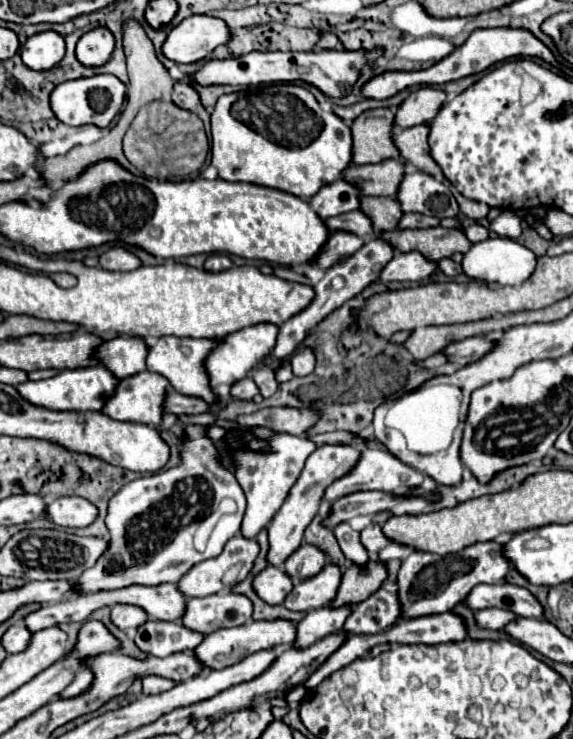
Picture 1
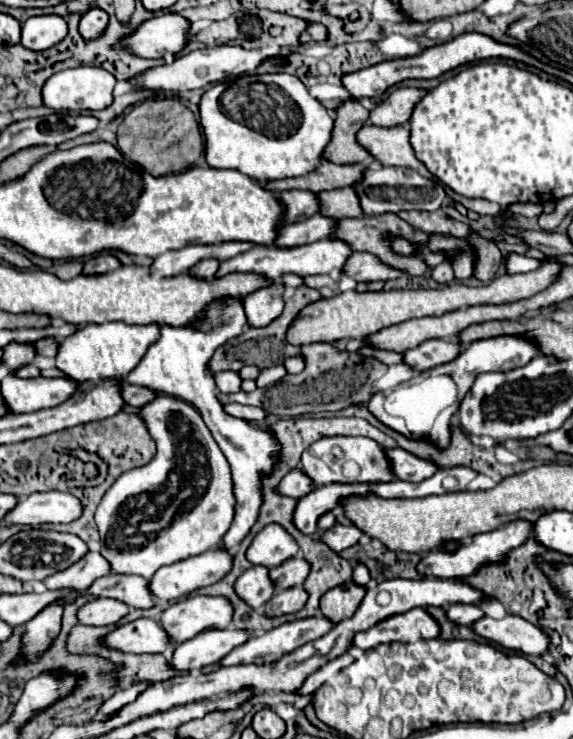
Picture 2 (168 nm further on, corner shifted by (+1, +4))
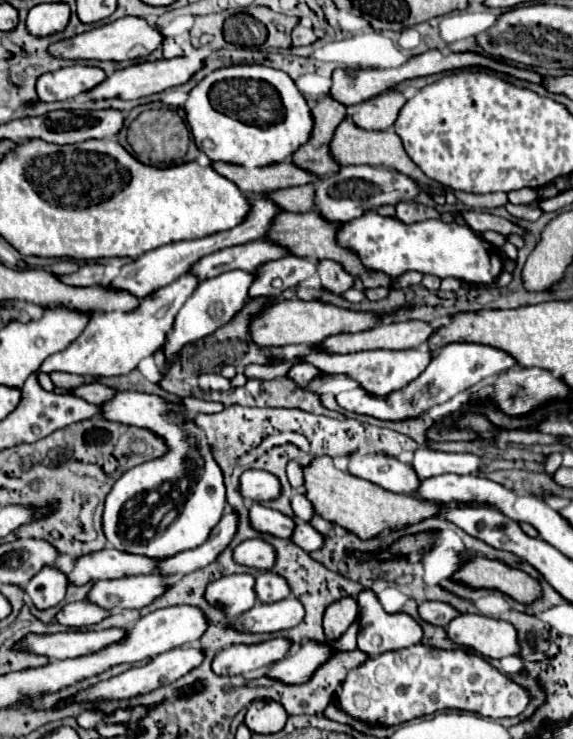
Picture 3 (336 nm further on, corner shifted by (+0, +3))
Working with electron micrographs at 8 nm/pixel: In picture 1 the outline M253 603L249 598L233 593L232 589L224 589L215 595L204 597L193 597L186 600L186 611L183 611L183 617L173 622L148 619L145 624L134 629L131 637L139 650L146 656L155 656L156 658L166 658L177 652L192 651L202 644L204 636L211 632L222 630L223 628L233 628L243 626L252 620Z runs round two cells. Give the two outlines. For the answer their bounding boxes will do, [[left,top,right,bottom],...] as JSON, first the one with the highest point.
[[180,589,253,636],[131,619,203,658]]

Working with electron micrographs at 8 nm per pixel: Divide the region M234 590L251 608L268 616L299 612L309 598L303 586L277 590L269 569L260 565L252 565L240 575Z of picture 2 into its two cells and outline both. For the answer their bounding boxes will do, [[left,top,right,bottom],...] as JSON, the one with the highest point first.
[[234,565,277,612],[262,586,308,616]]

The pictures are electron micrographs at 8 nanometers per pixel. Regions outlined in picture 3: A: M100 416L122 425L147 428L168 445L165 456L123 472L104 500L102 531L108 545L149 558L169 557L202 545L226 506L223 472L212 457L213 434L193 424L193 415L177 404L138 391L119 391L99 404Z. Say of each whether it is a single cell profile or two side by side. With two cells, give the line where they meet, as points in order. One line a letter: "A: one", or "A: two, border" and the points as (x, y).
A: one

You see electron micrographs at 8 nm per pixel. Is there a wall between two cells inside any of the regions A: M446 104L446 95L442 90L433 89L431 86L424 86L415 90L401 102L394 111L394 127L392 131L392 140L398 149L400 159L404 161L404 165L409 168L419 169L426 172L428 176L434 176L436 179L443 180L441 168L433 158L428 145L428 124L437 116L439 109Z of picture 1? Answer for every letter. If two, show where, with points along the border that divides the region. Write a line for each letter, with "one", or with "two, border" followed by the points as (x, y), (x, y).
A: two, border (427, 125), (421, 123), (410, 127), (395, 128)

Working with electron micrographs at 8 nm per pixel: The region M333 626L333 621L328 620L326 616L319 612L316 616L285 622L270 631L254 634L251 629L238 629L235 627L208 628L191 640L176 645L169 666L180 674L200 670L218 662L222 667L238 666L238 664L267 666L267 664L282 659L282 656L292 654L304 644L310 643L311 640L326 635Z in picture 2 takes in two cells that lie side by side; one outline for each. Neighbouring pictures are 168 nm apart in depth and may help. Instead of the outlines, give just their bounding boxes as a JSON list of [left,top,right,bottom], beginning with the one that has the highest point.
[[220,612,333,667],[169,628,252,674]]

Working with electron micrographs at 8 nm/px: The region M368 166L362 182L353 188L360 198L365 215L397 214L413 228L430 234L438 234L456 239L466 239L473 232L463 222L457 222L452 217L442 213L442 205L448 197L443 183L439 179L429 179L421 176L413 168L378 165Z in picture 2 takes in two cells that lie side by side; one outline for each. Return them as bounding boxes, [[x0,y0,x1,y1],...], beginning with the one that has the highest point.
[[353,165,448,215],[397,210,473,239]]

